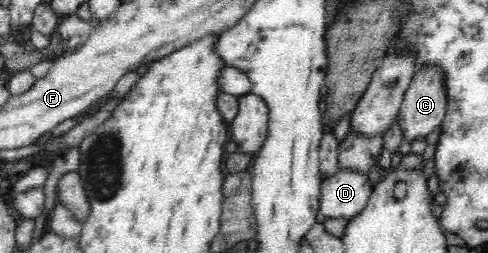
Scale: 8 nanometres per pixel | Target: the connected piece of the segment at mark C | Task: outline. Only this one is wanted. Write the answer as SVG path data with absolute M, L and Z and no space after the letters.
M436 64L424 66L415 70L412 81L404 94L397 123L402 130L402 139L407 139L410 143L415 139L425 138L436 127L440 127L446 116L446 76L440 66Z

